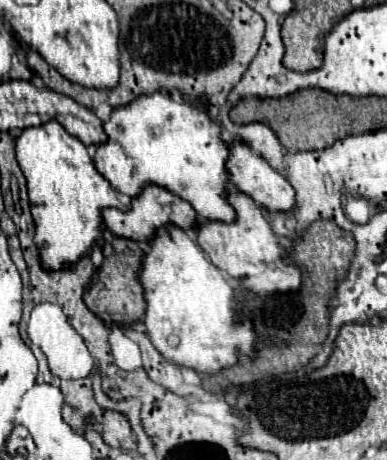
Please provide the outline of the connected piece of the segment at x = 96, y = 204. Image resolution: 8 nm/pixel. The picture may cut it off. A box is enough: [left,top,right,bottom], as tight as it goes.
[17,121,127,271]

